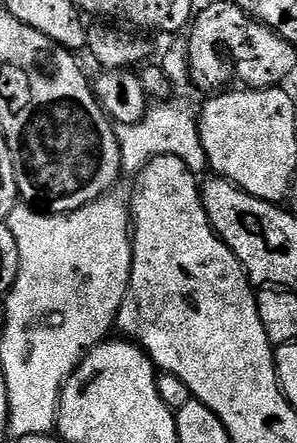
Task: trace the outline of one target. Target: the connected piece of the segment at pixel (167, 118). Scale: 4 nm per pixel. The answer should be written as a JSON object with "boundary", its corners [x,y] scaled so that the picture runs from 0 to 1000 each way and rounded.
{"boundary":[[[539,228],[502,239],[498,251],[451,282],[401,282],[391,287],[391,316],[404,330],[404,372],[421,388],[468,391],[495,368],[512,366],[532,350],[582,350],[599,354],[650,381],[700,377],[694,336],[680,336],[673,316],[673,280],[663,253],[646,251],[633,233],[596,228]]]}

